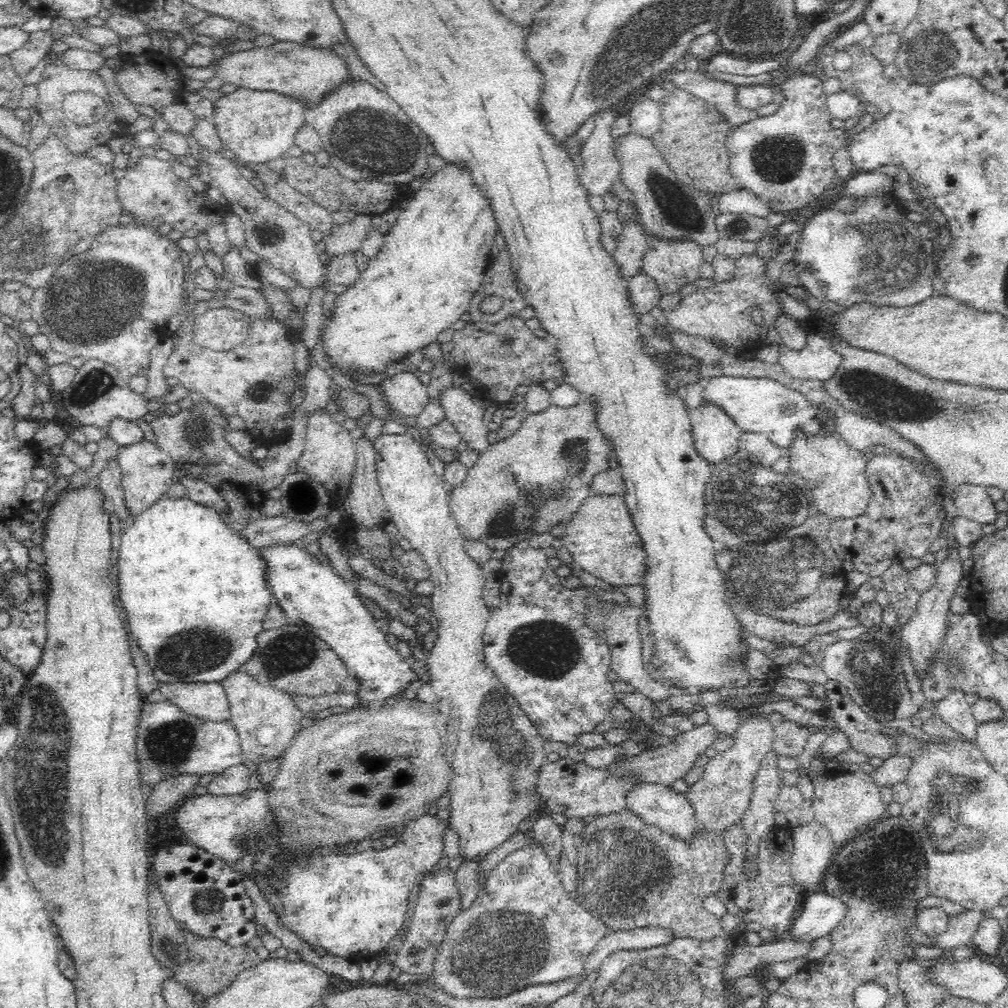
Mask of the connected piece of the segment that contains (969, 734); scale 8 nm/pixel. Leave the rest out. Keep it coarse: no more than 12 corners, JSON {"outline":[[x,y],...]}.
{"outline":[[964,691],[936,701],[936,714],[962,738],[976,742],[978,723]]}

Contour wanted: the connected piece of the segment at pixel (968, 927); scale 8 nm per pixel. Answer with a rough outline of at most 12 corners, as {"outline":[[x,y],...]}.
{"outline":[[984,911],[949,916],[933,946],[954,950],[969,945]]}

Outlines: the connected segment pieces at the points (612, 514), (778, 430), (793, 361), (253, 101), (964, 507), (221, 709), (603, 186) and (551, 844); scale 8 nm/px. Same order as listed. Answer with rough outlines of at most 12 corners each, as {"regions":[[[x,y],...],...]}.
{"regions":[[[619,469],[594,476],[560,540],[584,571],[643,584]],[[717,376],[702,403],[787,450],[836,419],[772,378]],[[818,334],[794,351],[779,344],[777,363],[802,380],[830,378],[842,362]],[[239,87],[213,101],[212,123],[242,164],[295,145],[306,103]],[[985,487],[954,488],[956,516],[982,526],[998,512]],[[216,682],[158,684],[165,700],[192,717],[231,720]],[[600,112],[583,144],[577,172],[589,197],[608,195],[620,179],[611,126]],[[546,811],[531,829],[556,870],[564,853],[563,828]]]}

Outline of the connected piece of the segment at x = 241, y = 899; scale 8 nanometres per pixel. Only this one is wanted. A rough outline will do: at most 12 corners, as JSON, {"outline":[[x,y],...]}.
{"outline":[[188,844],[150,873],[180,932],[248,945],[243,875]]}

